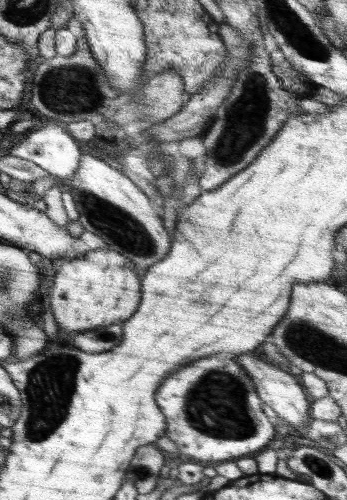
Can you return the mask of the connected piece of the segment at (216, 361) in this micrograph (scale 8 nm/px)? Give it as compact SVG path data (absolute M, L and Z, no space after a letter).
M217 353L197 359L169 373L155 393L156 406L165 415L165 435L175 443L181 454L195 460L231 460L243 454L251 454L271 442L275 434L275 421L269 422L261 409L262 400L255 391L255 385L247 371L239 365L237 357Z

